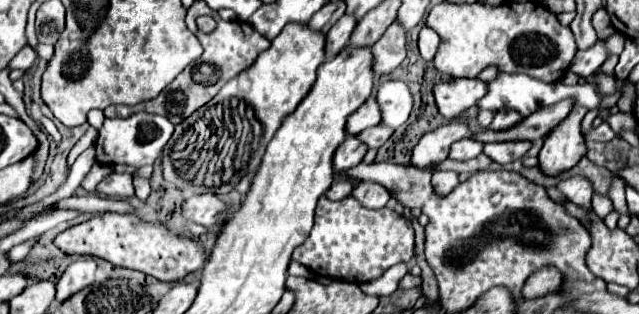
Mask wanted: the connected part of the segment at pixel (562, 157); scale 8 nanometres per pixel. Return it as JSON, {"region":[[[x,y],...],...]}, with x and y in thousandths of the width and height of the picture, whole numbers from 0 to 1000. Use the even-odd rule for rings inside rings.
{"region":[[[898,334],[889,385],[873,398],[851,446],[851,468],[842,494],[842,532],[858,564],[873,564],[876,551],[895,538],[917,494],[915,443],[908,424],[908,385],[920,347]]]}

